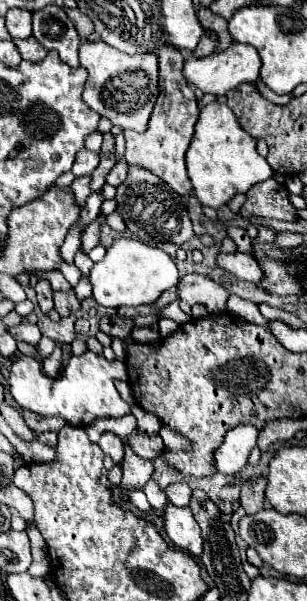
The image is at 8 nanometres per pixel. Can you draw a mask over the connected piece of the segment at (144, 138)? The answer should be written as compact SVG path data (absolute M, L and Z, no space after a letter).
M161 46L159 52L159 98L155 102L149 128L139 134L133 130L125 130L125 160L131 166L145 168L167 182L175 192L183 198L191 192L191 180L185 170L185 152L193 140L193 130L199 118L197 98L189 84L183 78L183 56L175 46Z

